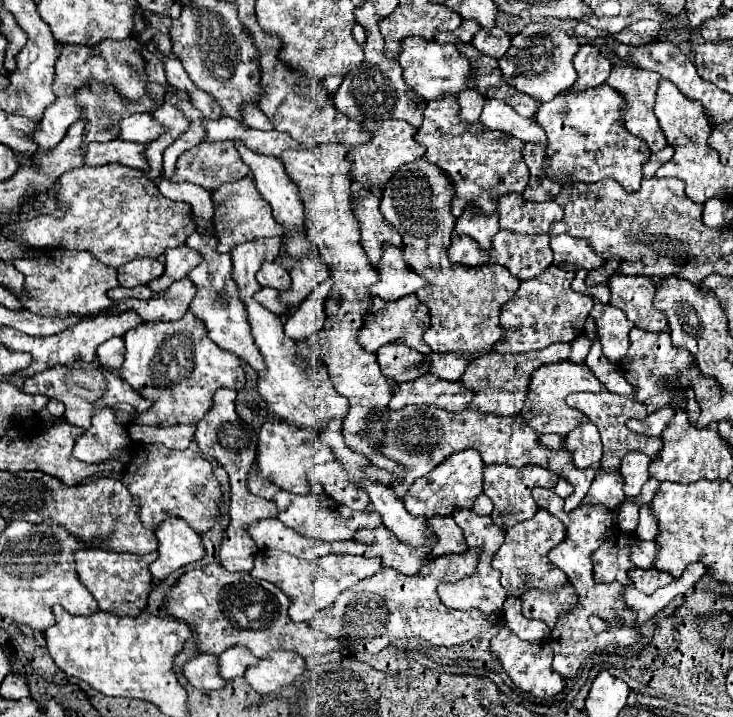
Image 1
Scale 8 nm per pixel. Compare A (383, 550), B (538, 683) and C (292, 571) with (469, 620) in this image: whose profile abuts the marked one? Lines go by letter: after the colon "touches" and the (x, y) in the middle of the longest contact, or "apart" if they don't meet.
A: touches (404, 573)
B: touches (497, 632)
C: touches (343, 590)

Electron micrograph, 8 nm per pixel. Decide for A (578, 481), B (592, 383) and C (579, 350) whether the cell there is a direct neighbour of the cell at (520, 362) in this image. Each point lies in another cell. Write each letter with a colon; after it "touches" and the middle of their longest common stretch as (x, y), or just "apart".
A: touches (490, 413)
B: touches (531, 376)
C: touches (570, 351)

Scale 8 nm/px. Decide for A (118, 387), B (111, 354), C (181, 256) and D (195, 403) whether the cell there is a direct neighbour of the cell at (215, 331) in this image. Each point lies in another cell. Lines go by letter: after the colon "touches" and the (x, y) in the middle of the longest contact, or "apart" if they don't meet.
A: apart
B: apart
C: touches (195, 251)
D: touches (212, 339)

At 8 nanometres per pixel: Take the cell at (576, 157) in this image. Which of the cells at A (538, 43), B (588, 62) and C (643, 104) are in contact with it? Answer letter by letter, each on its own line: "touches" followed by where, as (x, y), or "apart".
A: touches (551, 99)
B: touches (584, 89)
C: touches (622, 119)

